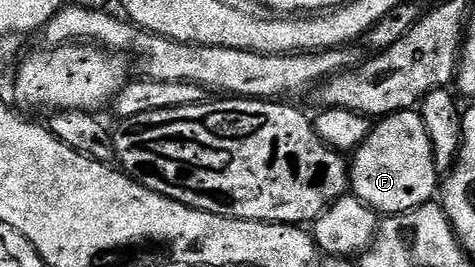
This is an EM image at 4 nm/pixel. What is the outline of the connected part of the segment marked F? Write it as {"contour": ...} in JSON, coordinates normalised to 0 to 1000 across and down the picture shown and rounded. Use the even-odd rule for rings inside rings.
{"contour":[[[878,408],[836,412],[781,468],[777,509],[743,566],[741,603],[733,622],[733,697],[743,738],[756,742],[768,772],[804,809],[857,801],[878,772],[895,772],[916,738],[926,697],[926,644],[914,610],[914,573],[888,431]]]}

